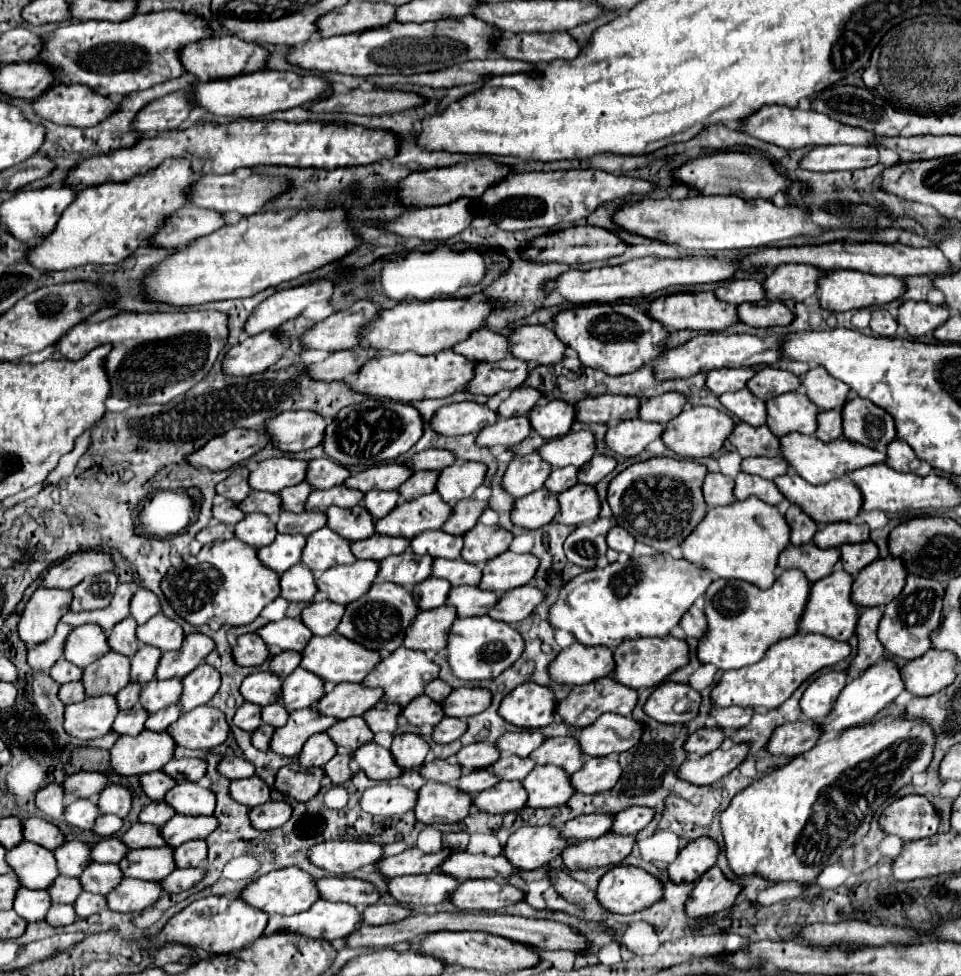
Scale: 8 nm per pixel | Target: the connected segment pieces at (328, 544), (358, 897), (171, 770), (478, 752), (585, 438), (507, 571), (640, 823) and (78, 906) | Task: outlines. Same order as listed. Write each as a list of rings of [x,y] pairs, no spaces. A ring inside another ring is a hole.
[[[324,527],[316,533],[308,535],[302,563],[308,565],[314,573],[324,573],[326,569],[338,565],[352,565],[356,561],[350,541],[346,537],[340,537],[338,533],[332,533],[332,529]]]
[[[324,877],[316,881],[320,897],[328,901],[342,901],[358,907],[360,911],[380,901],[380,893],[370,881],[356,877]]]
[[[172,759],[162,767],[162,771],[176,781],[198,781],[206,775],[206,767],[208,763],[204,759]]]
[[[478,741],[478,743],[462,747],[460,753],[456,755],[456,759],[458,759],[458,765],[462,767],[462,771],[470,773],[476,769],[492,767],[500,759],[500,751],[496,751],[496,745]]]
[[[574,431],[564,437],[556,437],[538,451],[544,461],[556,467],[580,467],[586,465],[596,455],[596,439],[592,431]]]
[[[506,551],[492,561],[486,561],[480,589],[490,589],[496,593],[506,593],[508,589],[522,587],[534,579],[540,559],[536,555],[520,555]]]
[[[636,805],[636,807],[632,807],[632,809],[624,809],[624,811],[616,813],[612,831],[620,833],[620,835],[636,835],[636,833],[638,833],[640,829],[644,829],[652,819],[654,819],[654,809]]]
[[[80,893],[80,897],[76,899],[74,903],[74,909],[76,909],[76,915],[80,919],[86,919],[102,909],[108,907],[108,901],[106,897],[100,897],[100,895],[92,895],[92,893]]]

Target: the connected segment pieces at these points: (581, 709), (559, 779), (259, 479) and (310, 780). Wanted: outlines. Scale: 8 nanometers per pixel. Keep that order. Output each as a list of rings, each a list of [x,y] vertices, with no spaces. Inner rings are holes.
[[[602,677],[588,685],[574,687],[570,695],[556,705],[556,711],[564,723],[582,729],[592,725],[606,711],[628,717],[632,715],[636,703],[636,691],[624,685],[616,685],[612,677]]]
[[[554,765],[534,767],[522,785],[528,791],[526,805],[534,809],[560,807],[576,793],[576,789],[572,789],[570,775],[564,773],[564,769],[556,769]]]
[[[274,457],[266,459],[250,473],[250,487],[256,491],[280,493],[280,489],[298,485],[304,481],[304,473],[308,471],[308,461],[292,459],[292,457]]]
[[[294,761],[278,771],[274,787],[282,793],[288,793],[292,799],[310,801],[314,795],[318,795],[322,787],[322,779],[324,779],[324,771],[320,767],[304,769]]]

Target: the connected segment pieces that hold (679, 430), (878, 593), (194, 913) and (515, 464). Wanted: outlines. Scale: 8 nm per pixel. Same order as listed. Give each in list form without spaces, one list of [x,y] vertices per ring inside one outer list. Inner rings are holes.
[[[690,407],[684,409],[676,419],[668,421],[662,439],[674,453],[682,457],[700,459],[720,451],[724,447],[724,441],[728,439],[728,433],[732,433],[732,429],[734,429],[734,419],[728,413],[718,411],[714,407]]]
[[[880,557],[862,569],[852,585],[852,599],[860,607],[876,607],[892,601],[904,587],[908,573],[900,557]]]
[[[206,897],[192,901],[186,909],[174,915],[160,933],[158,943],[178,941],[206,953],[232,953],[236,949],[248,947],[252,941],[262,937],[266,923],[268,923],[268,913],[252,909],[252,905],[248,905],[246,901],[228,897]]]
[[[538,453],[516,457],[504,473],[502,487],[510,495],[520,499],[536,489],[542,489],[544,481],[548,479],[550,473],[552,473],[552,467],[544,465],[544,461],[540,461]]]

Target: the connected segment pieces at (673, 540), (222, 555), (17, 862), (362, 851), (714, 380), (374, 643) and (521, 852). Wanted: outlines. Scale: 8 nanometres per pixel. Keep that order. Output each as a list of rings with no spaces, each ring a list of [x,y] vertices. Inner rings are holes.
[[[652,457],[630,465],[608,485],[608,503],[618,527],[660,553],[680,547],[684,537],[688,537],[688,533],[704,519],[704,513],[708,513],[708,505],[704,505],[704,495],[700,493],[706,475],[708,467],[690,459]]]
[[[228,539],[204,545],[196,557],[190,557],[180,567],[172,567],[162,579],[162,591],[174,611],[192,625],[212,621],[218,625],[248,625],[280,595],[280,575],[260,565],[252,545]]]
[[[22,841],[18,847],[10,849],[6,861],[12,865],[22,887],[28,889],[48,889],[48,885],[52,885],[52,881],[60,875],[54,851],[30,841]]]
[[[326,841],[314,845],[308,857],[314,865],[324,867],[334,875],[346,875],[360,867],[380,861],[384,845],[376,841]]]
[[[718,369],[708,373],[706,385],[716,395],[722,395],[728,391],[740,391],[746,387],[746,383],[754,373],[756,373],[754,369]]]
[[[378,581],[364,597],[346,605],[346,613],[336,631],[368,649],[378,651],[382,657],[388,657],[394,649],[402,645],[404,629],[414,621],[418,611],[420,609],[416,605],[416,597],[410,589],[388,581]]]
[[[544,825],[538,829],[520,827],[506,843],[504,855],[518,869],[538,869],[554,861],[566,847],[574,845],[574,841],[564,841],[560,837],[560,829],[552,825]]]

